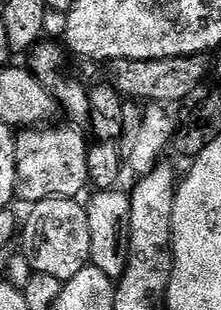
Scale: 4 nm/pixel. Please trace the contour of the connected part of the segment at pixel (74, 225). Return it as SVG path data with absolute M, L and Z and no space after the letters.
M50 198L31 205L27 211L18 244L33 273L50 274L53 278L67 281L91 265L90 221L86 218L86 207L79 199Z

